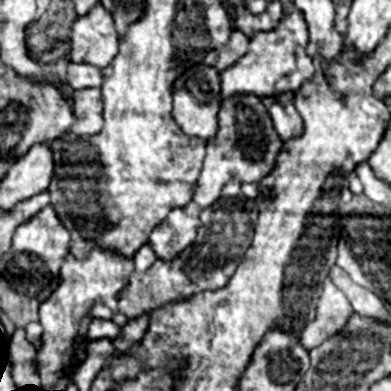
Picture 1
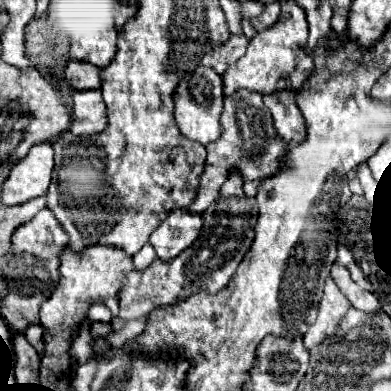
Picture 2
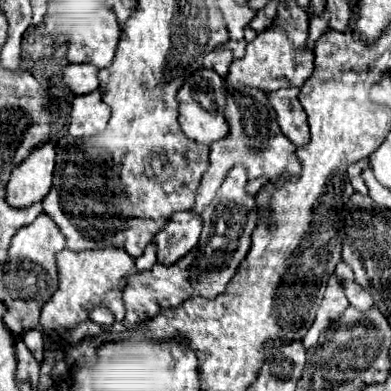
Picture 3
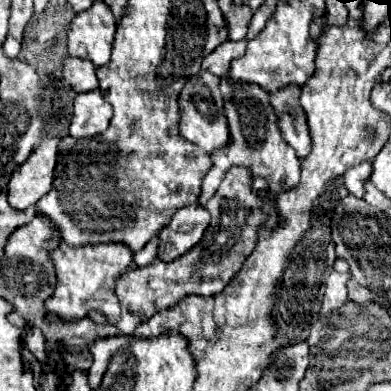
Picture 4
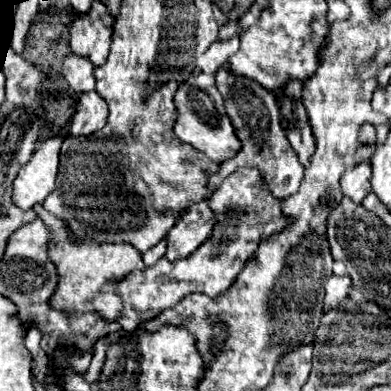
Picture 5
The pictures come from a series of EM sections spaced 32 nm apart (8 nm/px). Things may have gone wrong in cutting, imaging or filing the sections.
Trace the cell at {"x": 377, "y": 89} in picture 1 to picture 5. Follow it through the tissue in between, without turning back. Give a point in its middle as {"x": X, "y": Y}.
{"x": 384, "y": 101}

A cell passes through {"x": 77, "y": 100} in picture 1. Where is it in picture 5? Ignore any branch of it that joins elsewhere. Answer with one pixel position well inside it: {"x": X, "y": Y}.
{"x": 92, "y": 113}

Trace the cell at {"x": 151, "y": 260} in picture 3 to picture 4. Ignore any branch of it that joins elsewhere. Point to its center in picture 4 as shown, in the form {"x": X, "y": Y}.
{"x": 148, "y": 255}

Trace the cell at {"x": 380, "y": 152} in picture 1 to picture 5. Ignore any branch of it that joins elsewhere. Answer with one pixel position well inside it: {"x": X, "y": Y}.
{"x": 390, "y": 165}

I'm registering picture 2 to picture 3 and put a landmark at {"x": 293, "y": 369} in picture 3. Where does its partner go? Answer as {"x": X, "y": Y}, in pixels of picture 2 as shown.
{"x": 296, "y": 369}

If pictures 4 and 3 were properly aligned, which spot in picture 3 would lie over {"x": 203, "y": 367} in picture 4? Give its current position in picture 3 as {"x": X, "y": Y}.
{"x": 209, "y": 364}

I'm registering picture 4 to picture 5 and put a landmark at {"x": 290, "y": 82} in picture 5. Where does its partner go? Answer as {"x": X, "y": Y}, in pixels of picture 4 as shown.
{"x": 290, "y": 84}

